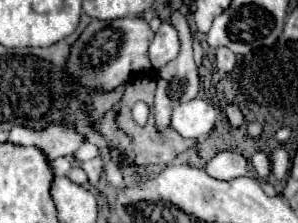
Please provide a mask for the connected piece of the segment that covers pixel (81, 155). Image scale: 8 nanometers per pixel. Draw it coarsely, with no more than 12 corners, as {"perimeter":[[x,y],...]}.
{"perimeter":[[89,142],[81,144],[73,160],[85,162],[95,158],[99,152]]}

